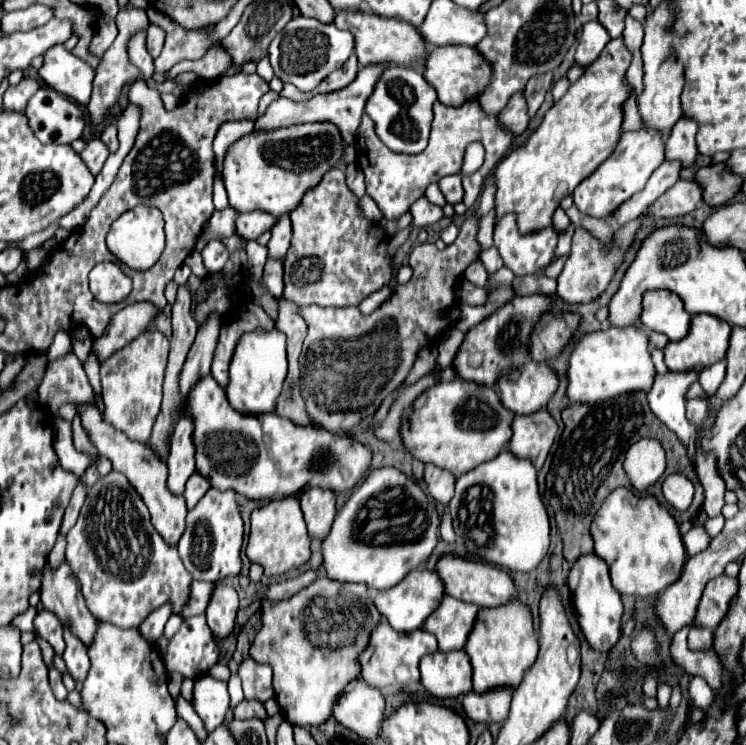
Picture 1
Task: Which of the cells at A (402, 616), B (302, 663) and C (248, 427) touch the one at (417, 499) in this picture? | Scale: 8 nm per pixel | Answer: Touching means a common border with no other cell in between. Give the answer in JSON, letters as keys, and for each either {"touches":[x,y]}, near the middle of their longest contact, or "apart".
{"A":{"touches":[398,581]},"B":{"touches":[347,582]},"C":{"touches":[362,478]}}

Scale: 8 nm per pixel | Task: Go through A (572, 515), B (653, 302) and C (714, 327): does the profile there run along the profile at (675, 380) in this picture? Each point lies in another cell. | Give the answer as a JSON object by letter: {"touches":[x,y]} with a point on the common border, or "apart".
{"A":{"touches":[669,429]},"B":"apart","C":{"touches":[683,371]}}

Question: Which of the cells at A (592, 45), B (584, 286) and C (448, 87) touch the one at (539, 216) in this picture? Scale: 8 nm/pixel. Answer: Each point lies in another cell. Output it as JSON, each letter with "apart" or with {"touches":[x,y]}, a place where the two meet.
{"A":{"touches":[599,54]},"B":"apart","C":"apart"}

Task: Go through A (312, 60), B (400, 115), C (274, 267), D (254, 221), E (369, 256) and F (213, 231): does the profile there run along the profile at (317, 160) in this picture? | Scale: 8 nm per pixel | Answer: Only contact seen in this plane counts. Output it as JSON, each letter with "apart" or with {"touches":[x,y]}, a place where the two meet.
{"A":"apart","B":"apart","C":"apart","D":{"touches":[259,210]},"E":{"touches":[313,186]},"F":{"touches":[233,209]}}

